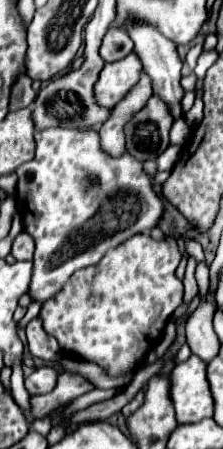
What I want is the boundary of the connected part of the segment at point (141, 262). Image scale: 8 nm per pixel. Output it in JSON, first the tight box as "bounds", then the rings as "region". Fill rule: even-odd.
{"bounds":[39,233,183,377],"region":[[[137,233],[125,243],[109,249],[95,267],[75,271],[63,289],[43,303],[39,313],[43,329],[59,341],[65,355],[97,363],[107,371],[109,377],[135,371],[151,351],[151,341],[157,343],[161,339],[173,311],[183,303],[183,283],[175,275],[179,261],[181,253],[177,241],[171,235],[165,239],[153,239],[147,233]]]}

